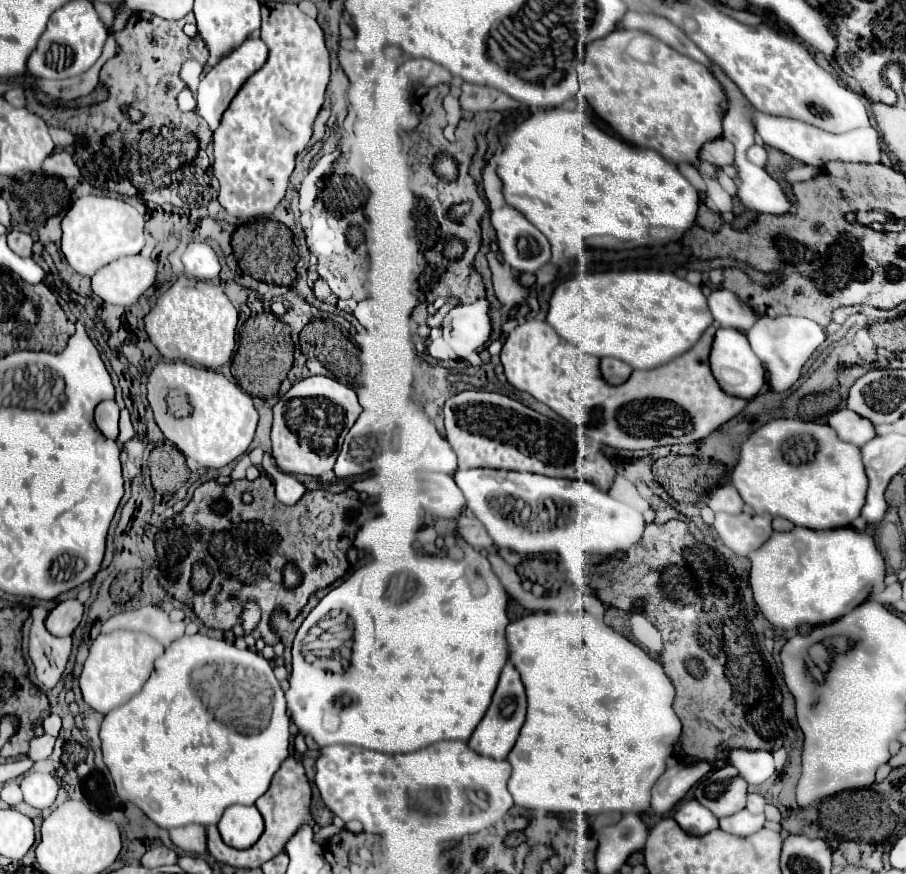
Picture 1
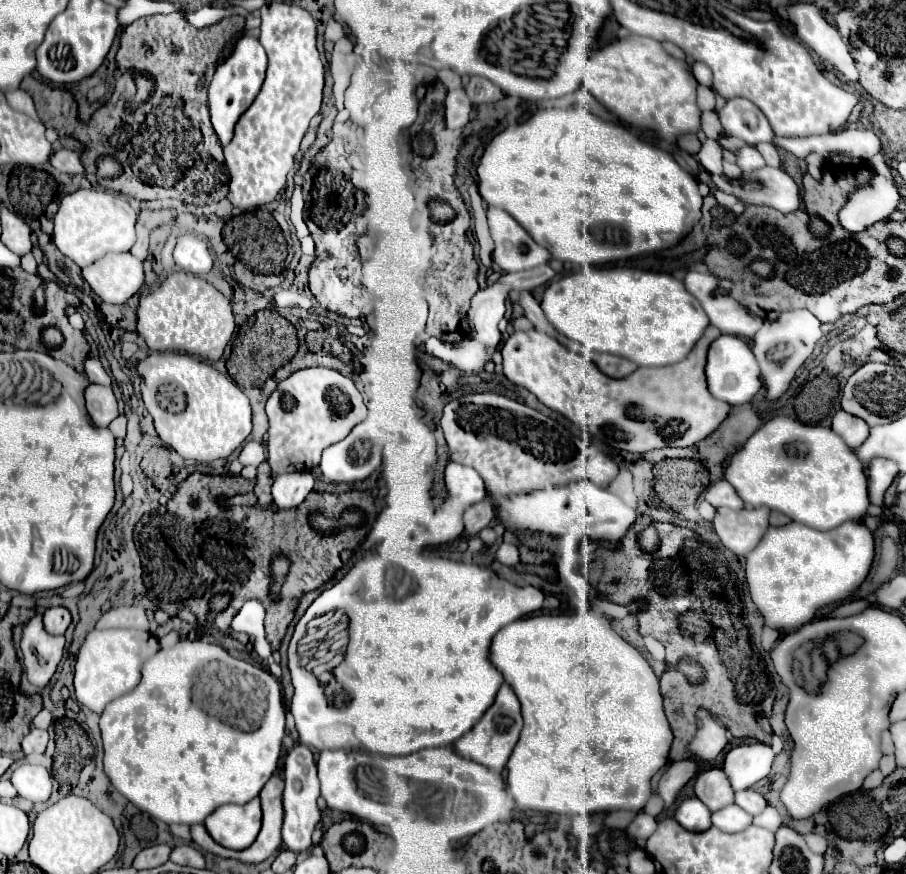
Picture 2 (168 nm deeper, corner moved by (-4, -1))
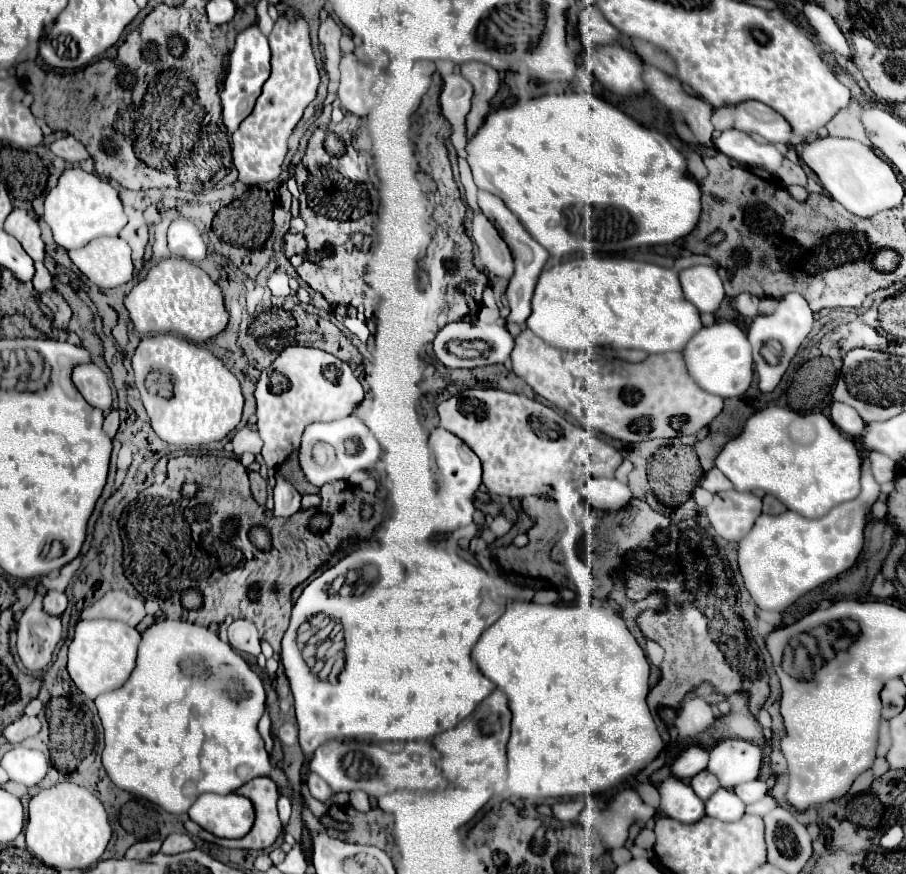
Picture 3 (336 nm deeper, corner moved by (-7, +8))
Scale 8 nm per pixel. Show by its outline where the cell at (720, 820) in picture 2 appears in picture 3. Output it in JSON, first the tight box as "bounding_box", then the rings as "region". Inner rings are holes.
{"bounding_box":[705,789,745,821],"region":[[[717,789],[705,801],[705,813],[719,821],[739,821],[745,813],[745,805],[733,791]]]}

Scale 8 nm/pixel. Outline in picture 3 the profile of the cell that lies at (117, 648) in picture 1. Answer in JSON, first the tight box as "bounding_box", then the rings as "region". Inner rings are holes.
{"bounding_box":[67,619,141,699],"region":[[[111,619],[79,621],[75,625],[75,635],[69,643],[69,655],[67,655],[67,671],[77,689],[89,699],[95,699],[105,691],[119,689],[119,685],[127,681],[127,677],[135,667],[139,639],[141,639],[139,631],[121,621],[111,621]]]}

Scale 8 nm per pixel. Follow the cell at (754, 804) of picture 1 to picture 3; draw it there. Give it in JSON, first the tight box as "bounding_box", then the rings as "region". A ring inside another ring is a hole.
{"bounding_box":[735,779,767,805],"region":[[[755,779],[751,783],[743,783],[743,785],[735,787],[735,793],[749,805],[749,803],[755,803],[767,795],[767,783],[761,779]]]}

